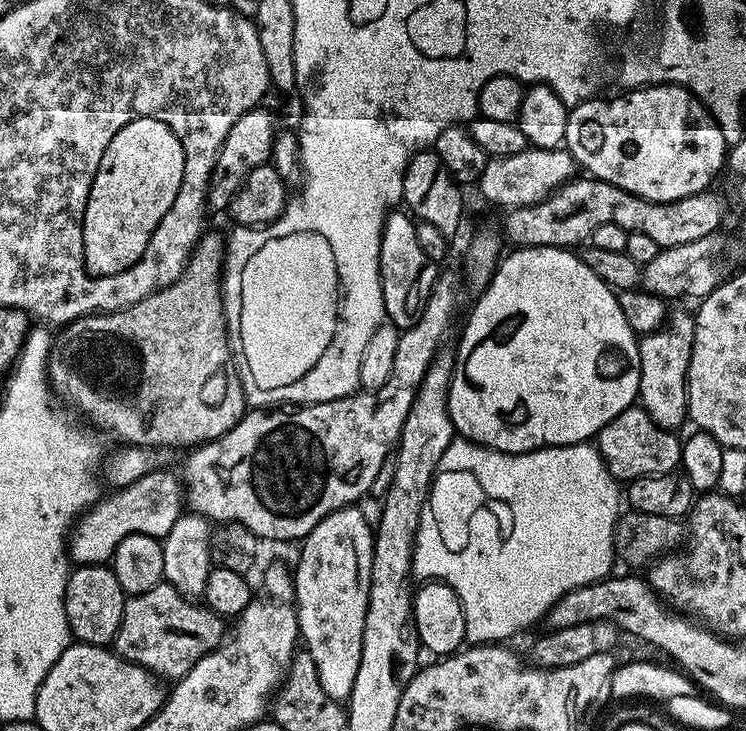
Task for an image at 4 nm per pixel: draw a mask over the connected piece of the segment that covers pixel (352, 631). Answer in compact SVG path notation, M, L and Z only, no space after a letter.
M345 505L343 508L336 508L322 522L318 522L318 526L301 543L298 562L292 572L296 617L303 647L318 669L322 690L341 702L347 701L358 674L362 656L362 634L365 633L366 610L369 606L370 570L373 569L374 530L358 509L359 507L353 505Z

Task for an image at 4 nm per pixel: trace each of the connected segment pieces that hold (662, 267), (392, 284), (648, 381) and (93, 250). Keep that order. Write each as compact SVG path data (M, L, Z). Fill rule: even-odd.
M719 231L711 232L698 242L686 242L682 246L670 246L660 249L656 258L643 265L640 284L643 291L664 297L665 301L676 302L679 296L696 296L703 298L712 293L726 278L724 272L724 251L728 244L720 237Z
M407 211L389 212L384 223L382 246L380 247L380 281L384 299L384 315L398 329L409 328L422 318L430 290L438 275L437 261L431 260L422 250L416 237L417 221Z
M673 307L666 326L648 336L640 336L640 395L639 407L650 414L658 426L680 430L688 420L688 367L692 353L692 335L696 318L691 311Z
M140 120L140 122L132 122L124 132L116 132L114 140L108 144L106 152L102 158L98 158L98 164L94 168L94 174L90 178L90 204L88 204L88 214L84 216L84 232L82 232L82 264L92 270L92 272L100 272L100 274L126 274L130 270L134 270L134 262L142 258L142 254L146 252L146 246L150 242L150 238L154 236L154 226L162 226L162 222L166 220L166 216L174 210L174 204L178 202L178 196L182 194L182 186L186 182L186 174L184 174L184 144L182 138L178 134L172 134L168 130L168 124L160 124L154 120Z

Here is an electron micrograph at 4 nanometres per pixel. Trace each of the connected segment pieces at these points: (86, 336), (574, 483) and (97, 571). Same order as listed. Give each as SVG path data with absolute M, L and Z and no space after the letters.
M212 230L205 231L199 242L193 246L192 253L188 255L188 261L182 270L182 274L170 286L158 290L153 296L142 298L142 302L134 302L134 306L124 308L121 312L83 316L74 322L63 325L63 327L59 329L60 337L57 335L55 339L53 339L52 347L48 350L47 374L51 391L55 393L73 413L75 413L74 411L81 412L81 414L85 416L83 419L87 421L93 429L99 430L101 433L109 432L114 439L120 440L116 442L124 446L170 448L173 450L186 448L185 450L192 450L201 444L209 444L212 440L216 440L222 434L229 432L229 430L244 417L246 411L246 397L244 395L244 387L240 382L240 377L234 363L232 342L228 334L228 320L224 317L222 281L224 278L225 255L225 237L223 235L219 236L218 233L212 232Z
M454 438L450 442L450 446L446 446L446 454L442 454L442 462L438 462L436 473L432 479L432 488L428 492L428 501L424 504L424 509L420 514L420 525L416 531L416 545L412 547L412 576L418 578L421 576L421 581L427 582L430 580L439 580L441 584L449 584L454 590L454 594L458 594L458 598L462 602L462 610L464 611L464 621L466 622L466 634L464 635L465 641L469 645L475 646L478 644L495 644L497 642L508 642L511 636L519 634L523 628L528 628L531 624L536 624L547 617L548 612L554 606L554 602L558 602L558 598L562 598L570 590L578 590L587 584L593 584L599 580L605 579L613 571L612 560L617 559L616 551L614 550L614 526L616 519L620 516L622 511L622 488L615 478L608 472L600 451L596 449L595 443L585 442L582 444L557 444L546 448L539 448L533 452L523 452L522 454L510 454L509 452L499 452L493 448L483 448L481 444L475 444L463 438Z
M82 564L73 567L68 574L64 609L73 637L81 644L108 646L115 641L118 626L122 622L122 610L126 593L118 586L108 564Z

